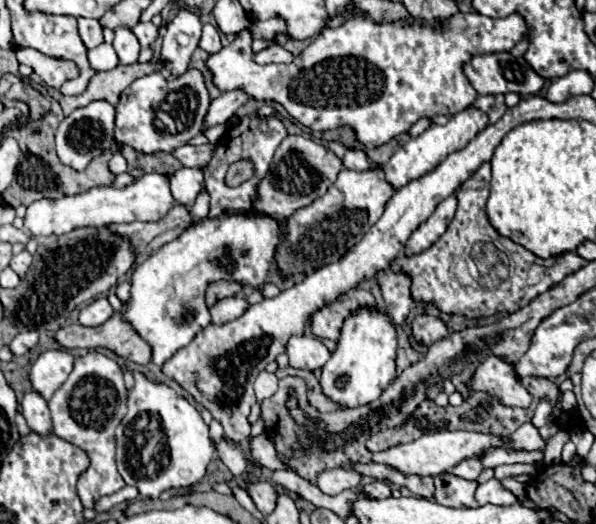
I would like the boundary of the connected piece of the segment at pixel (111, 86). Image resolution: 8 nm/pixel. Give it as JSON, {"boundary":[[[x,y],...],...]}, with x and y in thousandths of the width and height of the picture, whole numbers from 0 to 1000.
{"boundary":[[[268,120],[198,124],[198,128],[188,132],[188,135],[161,139],[161,143],[154,147],[154,155],[148,158],[144,174],[134,177],[134,181],[128,181],[128,185],[111,185],[111,181],[104,181],[101,174],[91,174],[91,170],[84,170],[84,177],[87,177],[87,185],[101,197],[107,219],[114,219],[114,216],[121,216],[124,208],[141,204],[141,200],[148,200],[148,197],[154,197],[154,193],[161,193],[161,189],[174,189],[174,193],[195,200],[201,177],[205,177],[225,151],[242,147],[242,143],[248,143],[248,139],[258,139],[258,135],[265,135],[265,132],[272,132]]]}

